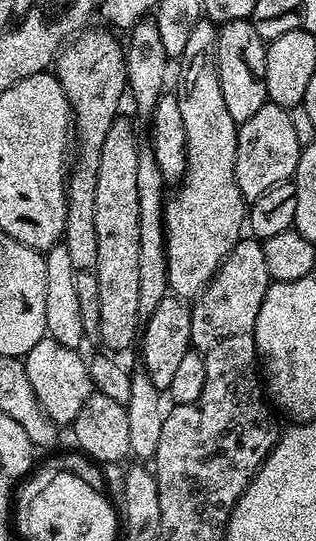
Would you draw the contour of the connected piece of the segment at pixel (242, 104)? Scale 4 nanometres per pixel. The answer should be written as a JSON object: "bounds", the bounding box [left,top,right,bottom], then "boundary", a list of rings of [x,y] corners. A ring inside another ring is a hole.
{"bounds":[218,18,267,125],"boundary":[[[249,18],[231,20],[218,30],[218,73],[220,74],[220,90],[224,93],[224,103],[228,114],[232,114],[234,123],[239,125],[248,122],[260,106],[267,104],[266,99],[266,65],[267,41],[256,34],[256,26]]]}

